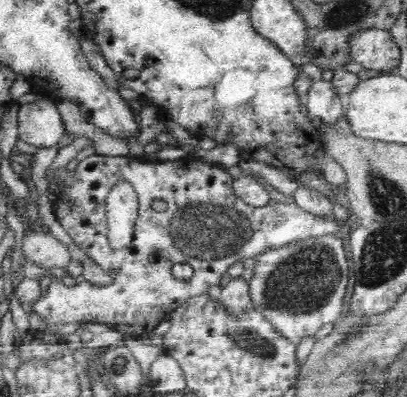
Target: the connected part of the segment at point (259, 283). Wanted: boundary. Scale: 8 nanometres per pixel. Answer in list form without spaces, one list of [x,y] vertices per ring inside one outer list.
[[[326,234],[298,240],[282,247],[268,248],[254,258],[256,265],[249,284],[252,306],[286,342],[297,346],[308,337],[317,339],[317,333],[322,327],[328,323],[334,325],[343,317],[344,299],[348,293],[346,287],[352,273],[348,267],[350,261],[346,259],[346,246],[347,242],[343,242],[342,237]]]

